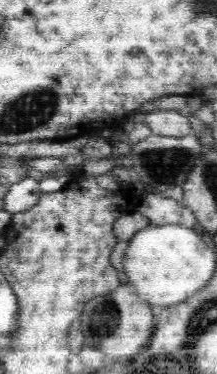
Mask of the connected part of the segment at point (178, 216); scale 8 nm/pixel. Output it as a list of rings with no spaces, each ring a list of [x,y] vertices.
[[[147,192],[139,202],[137,211],[150,219],[151,225],[180,224],[192,228],[196,216],[183,203],[167,198],[163,194]]]

